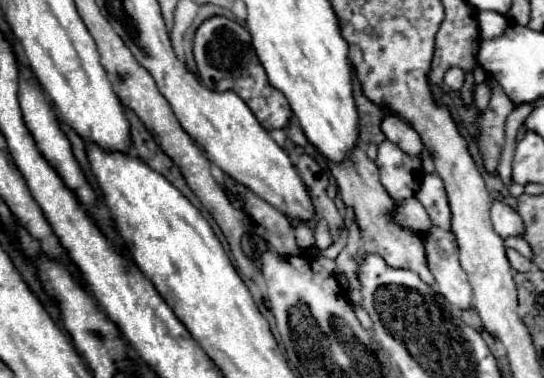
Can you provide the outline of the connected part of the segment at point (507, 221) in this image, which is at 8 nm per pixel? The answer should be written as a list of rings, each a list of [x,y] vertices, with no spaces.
[[[502,201],[492,203],[492,223],[494,223],[494,231],[502,239],[524,235],[524,221],[512,207],[508,207]]]

